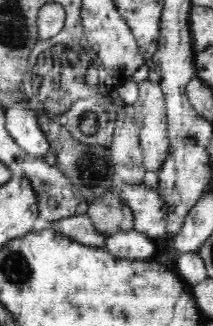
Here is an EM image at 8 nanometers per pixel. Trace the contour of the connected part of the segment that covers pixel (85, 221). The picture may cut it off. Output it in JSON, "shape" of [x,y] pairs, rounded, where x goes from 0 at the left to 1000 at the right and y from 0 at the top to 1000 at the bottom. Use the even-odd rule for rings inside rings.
{"shape":[[[413,656],[239,678],[230,706],[249,706],[258,718],[319,727],[352,745],[432,761],[484,761],[498,730],[455,712]]]}

